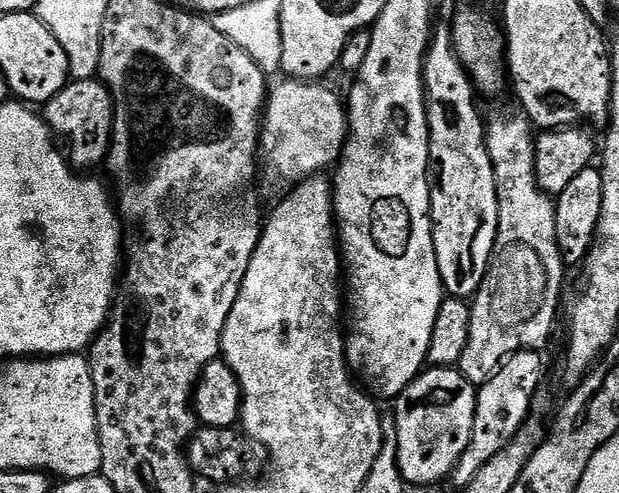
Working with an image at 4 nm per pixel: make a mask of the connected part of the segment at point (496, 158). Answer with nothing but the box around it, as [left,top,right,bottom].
[456,109,564,388]

